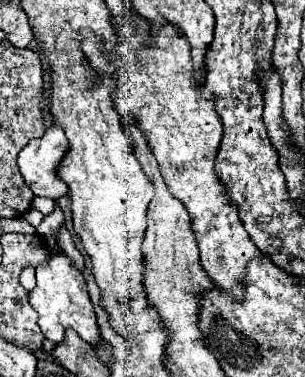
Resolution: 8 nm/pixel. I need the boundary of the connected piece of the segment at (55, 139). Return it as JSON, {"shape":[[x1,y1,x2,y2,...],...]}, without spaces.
{"shape":[[50,125,44,137,30,141,18,155,18,167,34,195,60,199,68,185,58,177,58,165,70,151,70,143,60,125]]}

